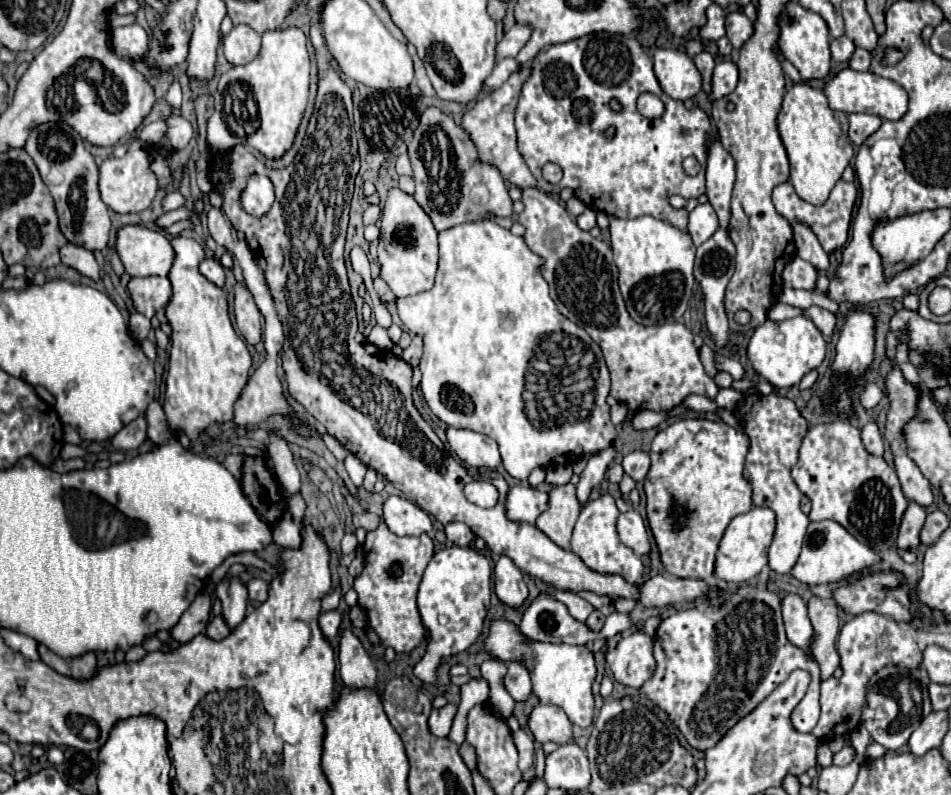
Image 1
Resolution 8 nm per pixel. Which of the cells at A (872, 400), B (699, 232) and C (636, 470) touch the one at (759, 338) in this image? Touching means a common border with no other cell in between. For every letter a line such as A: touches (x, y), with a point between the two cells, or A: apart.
A: apart
B: apart
C: apart

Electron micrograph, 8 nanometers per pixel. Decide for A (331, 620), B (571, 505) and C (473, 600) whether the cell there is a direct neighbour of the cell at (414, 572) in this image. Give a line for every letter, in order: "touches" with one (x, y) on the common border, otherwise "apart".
A: apart
B: apart
C: touches (417, 593)

